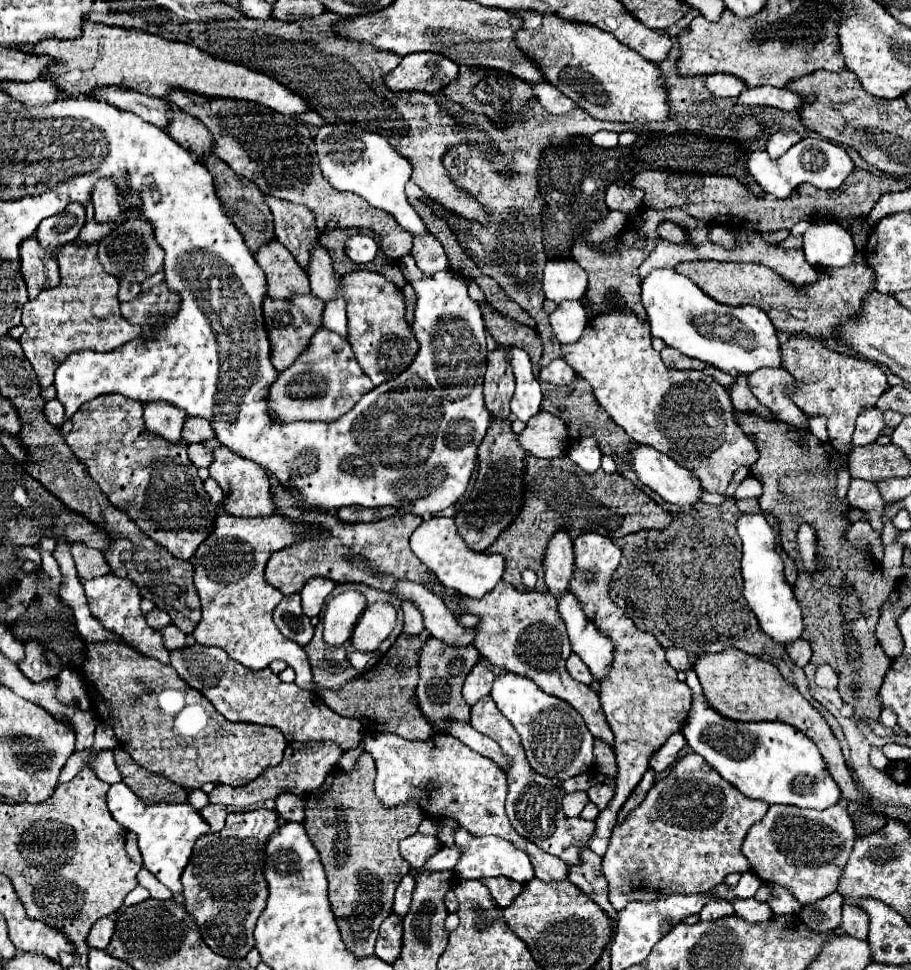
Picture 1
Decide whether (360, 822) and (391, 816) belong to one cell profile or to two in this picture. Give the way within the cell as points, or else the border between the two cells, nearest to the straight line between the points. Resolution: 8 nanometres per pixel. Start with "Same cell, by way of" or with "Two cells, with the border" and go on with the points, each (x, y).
Same cell, by way of (374, 817)

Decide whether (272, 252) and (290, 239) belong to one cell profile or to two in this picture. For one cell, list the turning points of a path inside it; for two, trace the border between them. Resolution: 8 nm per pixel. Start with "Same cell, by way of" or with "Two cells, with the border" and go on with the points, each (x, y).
Two cells, with the border (276, 239), (285, 249), (291, 252), (297, 263), (306, 270)

